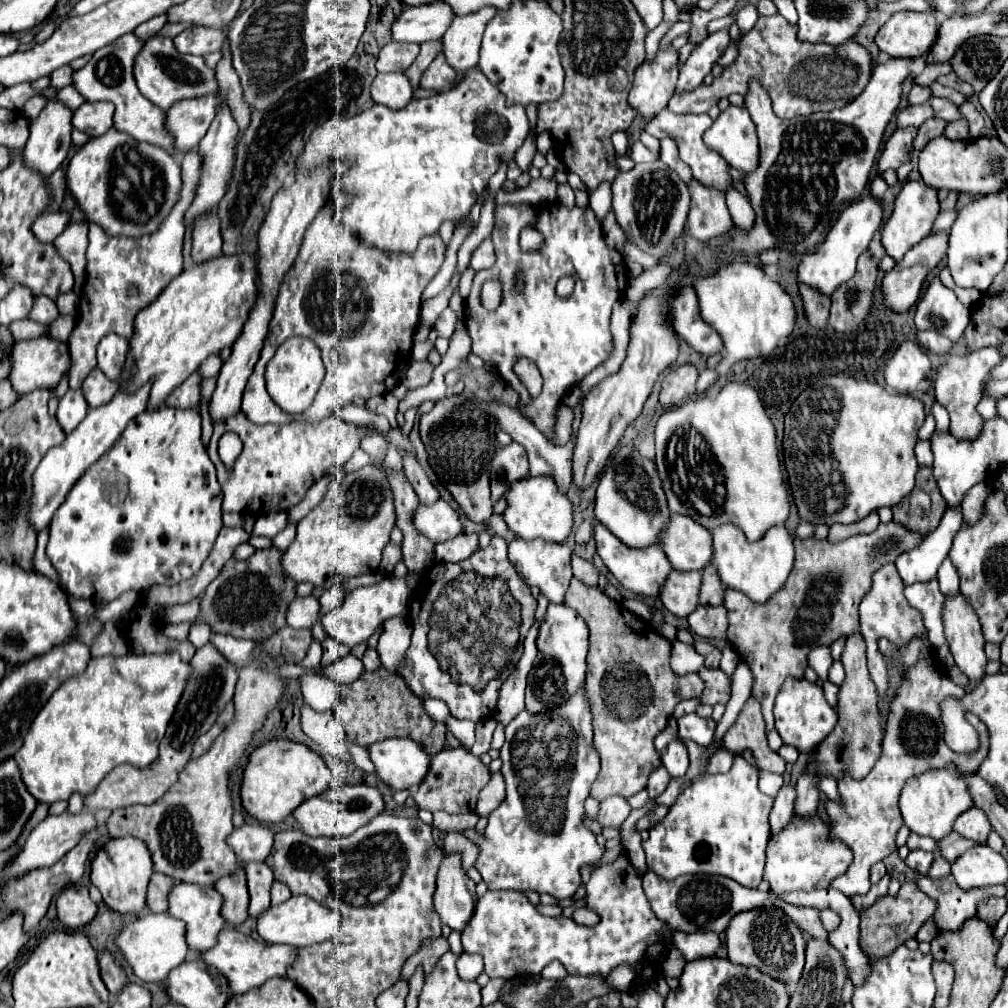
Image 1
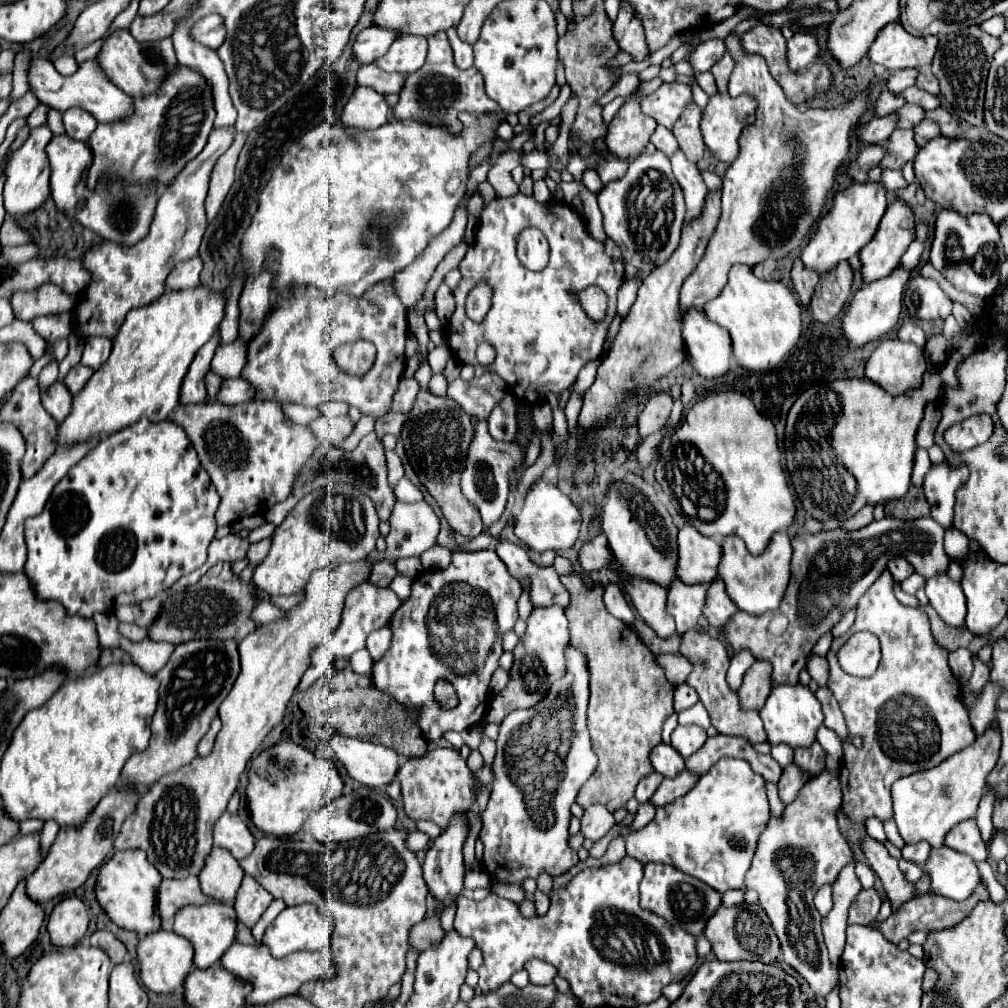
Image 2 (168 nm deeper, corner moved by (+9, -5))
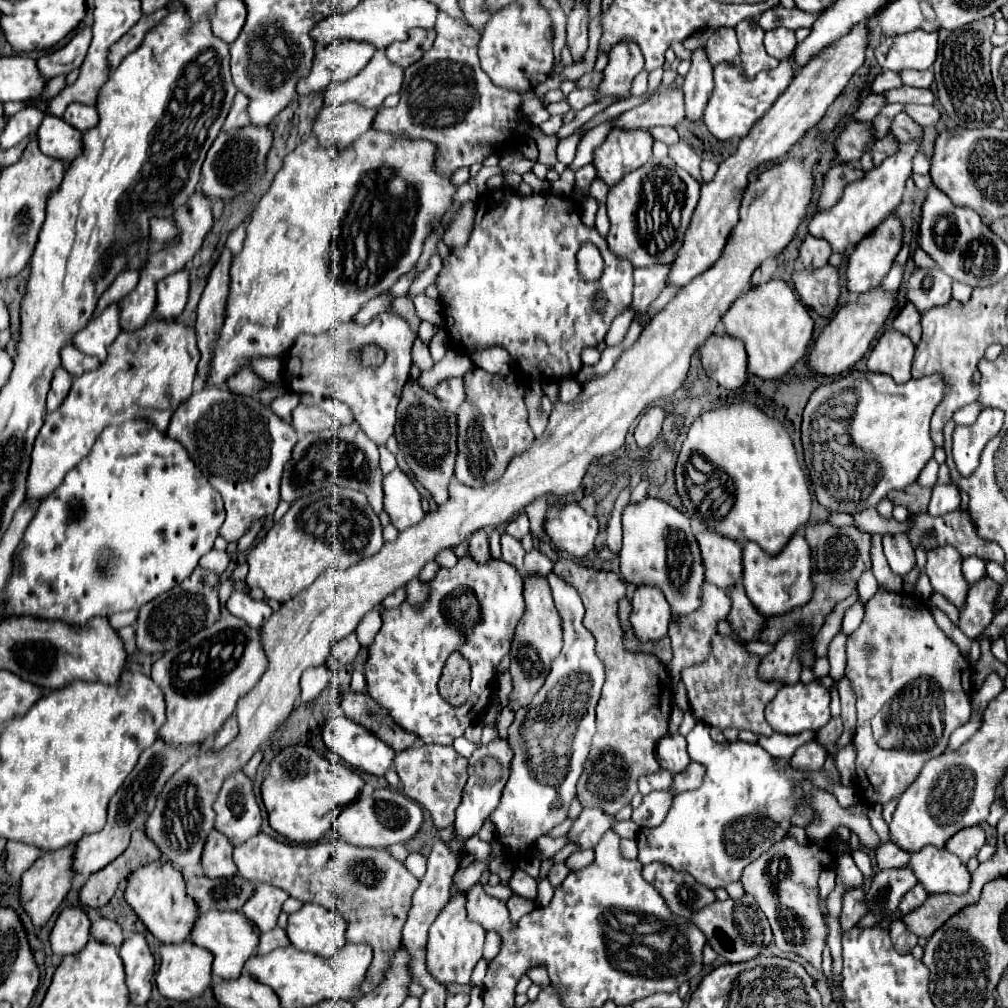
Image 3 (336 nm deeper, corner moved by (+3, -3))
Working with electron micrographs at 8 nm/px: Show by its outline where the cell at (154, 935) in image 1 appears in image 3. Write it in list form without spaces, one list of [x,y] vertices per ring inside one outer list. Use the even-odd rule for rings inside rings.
[[[187,939],[177,945],[173,945],[173,943],[159,945],[159,955],[161,955],[161,965],[159,965],[159,973],[157,973],[155,981],[157,981],[157,989],[163,997],[187,1001],[187,999],[199,997],[211,985],[211,963],[213,963],[211,951],[197,947]]]

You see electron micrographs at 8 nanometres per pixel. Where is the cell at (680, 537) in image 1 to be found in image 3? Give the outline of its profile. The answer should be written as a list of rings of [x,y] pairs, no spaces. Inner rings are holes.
[[[711,531],[695,535],[705,567],[705,581],[729,589],[741,581],[741,545]]]

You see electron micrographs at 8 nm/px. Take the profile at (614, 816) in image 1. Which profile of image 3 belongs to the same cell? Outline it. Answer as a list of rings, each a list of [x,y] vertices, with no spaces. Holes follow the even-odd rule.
[[[583,809],[579,815],[579,821],[575,819],[575,823],[569,831],[569,839],[573,843],[579,841],[581,849],[595,847],[597,841],[611,829],[613,821],[615,821],[615,817],[601,809]]]

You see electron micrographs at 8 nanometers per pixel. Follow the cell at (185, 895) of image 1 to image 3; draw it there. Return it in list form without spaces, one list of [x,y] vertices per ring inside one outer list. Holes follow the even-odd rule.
[[[207,911],[201,913],[191,929],[191,941],[213,953],[213,975],[219,979],[235,979],[241,975],[243,963],[257,951],[259,929],[241,911]]]

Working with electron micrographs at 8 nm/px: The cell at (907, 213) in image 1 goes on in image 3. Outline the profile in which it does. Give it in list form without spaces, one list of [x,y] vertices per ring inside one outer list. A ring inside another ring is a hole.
[[[889,215],[869,237],[865,237],[865,241],[861,241],[861,245],[855,247],[853,255],[849,257],[849,265],[847,265],[847,287],[851,293],[865,293],[871,287],[877,287],[883,277],[889,273],[897,253],[901,251],[903,245],[903,221],[895,215]]]

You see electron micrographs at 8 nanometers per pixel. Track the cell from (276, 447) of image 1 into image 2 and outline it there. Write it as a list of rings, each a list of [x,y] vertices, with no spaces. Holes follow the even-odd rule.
[[[279,401],[239,403],[233,407],[223,403],[179,405],[173,421],[185,429],[199,455],[201,467],[221,495],[215,517],[219,527],[231,525],[241,517],[263,515],[269,507],[287,499],[295,473],[321,443],[305,425],[289,421]]]

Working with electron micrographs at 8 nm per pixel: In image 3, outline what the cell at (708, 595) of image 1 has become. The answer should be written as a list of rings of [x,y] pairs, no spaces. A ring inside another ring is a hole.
[[[737,583],[731,593],[731,611],[727,615],[727,621],[733,629],[733,633],[737,637],[741,637],[743,641],[757,641],[757,633],[763,625],[763,615],[753,607],[753,603],[749,601],[749,597],[745,595],[745,589],[741,583]]]

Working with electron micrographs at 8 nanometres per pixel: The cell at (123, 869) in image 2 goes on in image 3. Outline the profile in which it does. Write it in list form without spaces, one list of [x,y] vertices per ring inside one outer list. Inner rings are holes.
[[[153,861],[149,865],[137,867],[127,879],[125,901],[135,911],[135,915],[143,921],[143,925],[153,933],[153,937],[157,937],[161,943],[185,941],[197,919],[197,907],[193,905],[193,901],[189,901],[189,897],[185,897],[185,883],[181,871],[169,863]],[[175,901],[179,901],[179,917],[175,917],[173,913]]]

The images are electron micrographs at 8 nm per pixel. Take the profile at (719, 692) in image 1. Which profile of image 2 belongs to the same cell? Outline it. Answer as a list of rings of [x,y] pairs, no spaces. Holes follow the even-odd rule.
[[[689,631],[681,639],[679,653],[693,663],[693,671],[687,675],[685,683],[697,691],[699,701],[709,711],[711,725],[717,727],[717,731],[723,733],[723,735],[747,737],[751,743],[763,743],[763,741],[767,741],[767,735],[765,735],[759,711],[743,709],[741,703],[739,703],[737,691],[733,691],[727,685],[727,681],[725,681],[725,673],[727,673],[727,667],[729,667],[729,653],[727,653],[725,643],[719,641],[719,639],[709,637],[705,631]]]

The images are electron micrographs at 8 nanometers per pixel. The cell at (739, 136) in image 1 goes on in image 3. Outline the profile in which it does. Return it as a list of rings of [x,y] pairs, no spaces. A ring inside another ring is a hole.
[[[793,53],[783,59],[777,69],[759,73],[753,81],[745,81],[745,75],[741,73],[741,67],[737,63],[721,63],[715,67],[715,89],[711,93],[709,105],[705,109],[705,123],[707,129],[719,139],[719,141],[731,141],[731,139],[743,139],[749,129],[767,113],[767,109],[777,101],[777,97],[789,87],[789,81],[793,79],[795,65],[793,65]]]

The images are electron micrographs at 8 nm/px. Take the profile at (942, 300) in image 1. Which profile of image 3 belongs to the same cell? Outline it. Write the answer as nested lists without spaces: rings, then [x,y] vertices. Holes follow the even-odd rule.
[[[915,269],[907,281],[907,299],[919,313],[937,305],[947,305],[951,299],[951,283],[941,269]]]

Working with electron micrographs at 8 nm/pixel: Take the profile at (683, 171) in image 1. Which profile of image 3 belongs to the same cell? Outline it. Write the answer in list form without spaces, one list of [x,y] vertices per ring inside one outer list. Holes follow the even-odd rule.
[[[653,127],[653,129],[649,129],[649,133],[651,133],[657,141],[663,141],[663,143],[667,143],[667,145],[679,143],[679,135],[677,135],[677,131],[675,131],[673,127]]]

